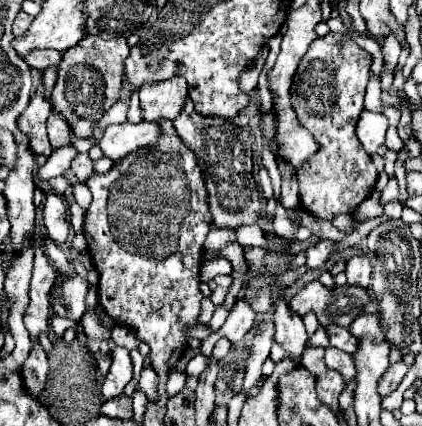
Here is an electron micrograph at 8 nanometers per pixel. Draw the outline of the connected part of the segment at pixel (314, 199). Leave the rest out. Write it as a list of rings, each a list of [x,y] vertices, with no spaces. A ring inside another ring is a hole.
[[[329,32],[311,44],[293,78],[293,108],[299,122],[313,132],[319,144],[317,154],[297,172],[301,204],[317,218],[331,220],[341,212],[353,214],[377,182],[373,160],[355,134],[357,118],[363,112],[365,86],[371,76],[369,70],[369,52],[359,48],[349,34]]]

